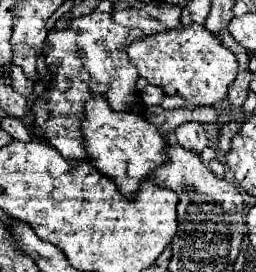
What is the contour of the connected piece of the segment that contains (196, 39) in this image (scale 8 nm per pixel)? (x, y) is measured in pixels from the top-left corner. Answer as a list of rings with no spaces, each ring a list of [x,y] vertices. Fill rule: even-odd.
[[[202,24],[138,38],[128,46],[128,56],[142,78],[154,86],[162,86],[166,94],[184,96],[190,106],[214,106],[226,98],[228,86],[238,74],[236,56]]]

